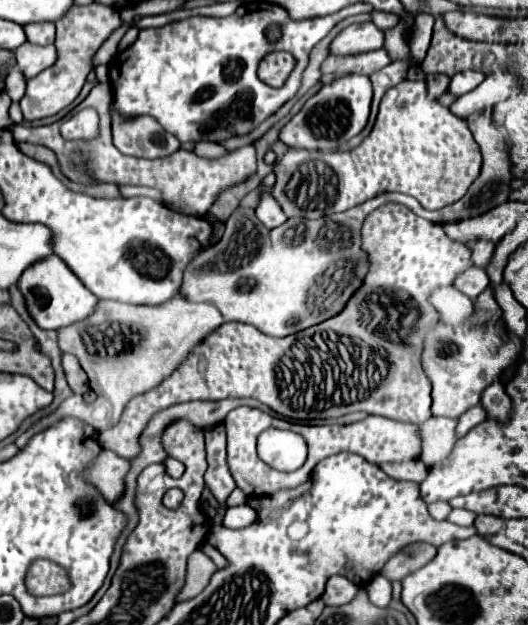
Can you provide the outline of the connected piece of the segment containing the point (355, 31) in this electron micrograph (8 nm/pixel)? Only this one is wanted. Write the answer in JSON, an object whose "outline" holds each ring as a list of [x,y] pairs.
{"outline":[[[360,23],[342,29],[330,43],[330,55],[358,55],[380,49],[384,45],[384,33],[374,23]]]}

